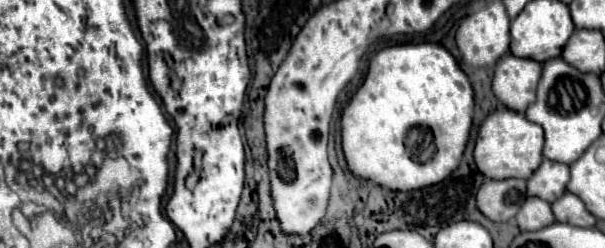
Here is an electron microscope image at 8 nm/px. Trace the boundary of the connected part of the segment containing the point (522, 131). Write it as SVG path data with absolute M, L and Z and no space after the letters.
M496 109L480 125L476 149L474 149L474 161L480 173L488 179L496 179L496 181L510 177L528 179L542 163L542 147L544 147L544 131L540 125L528 121L522 113Z

